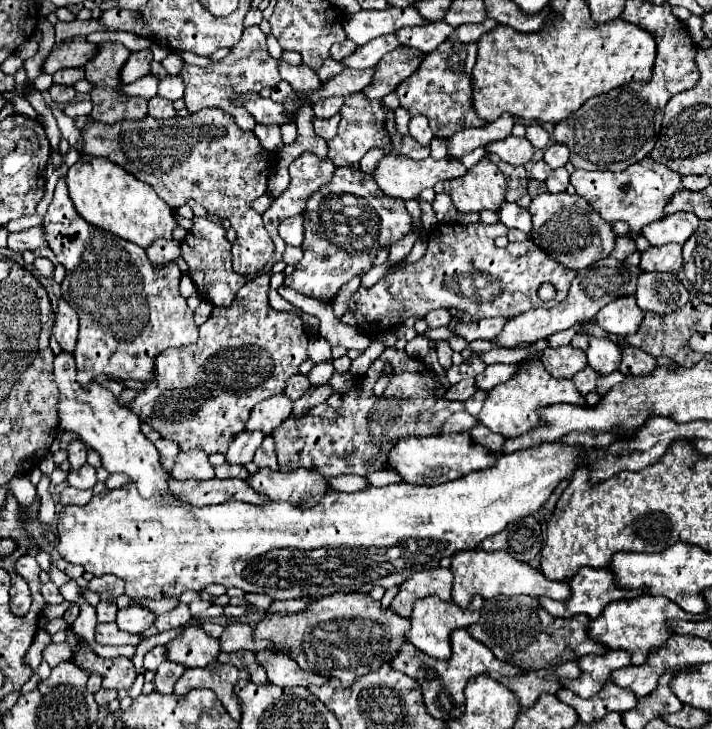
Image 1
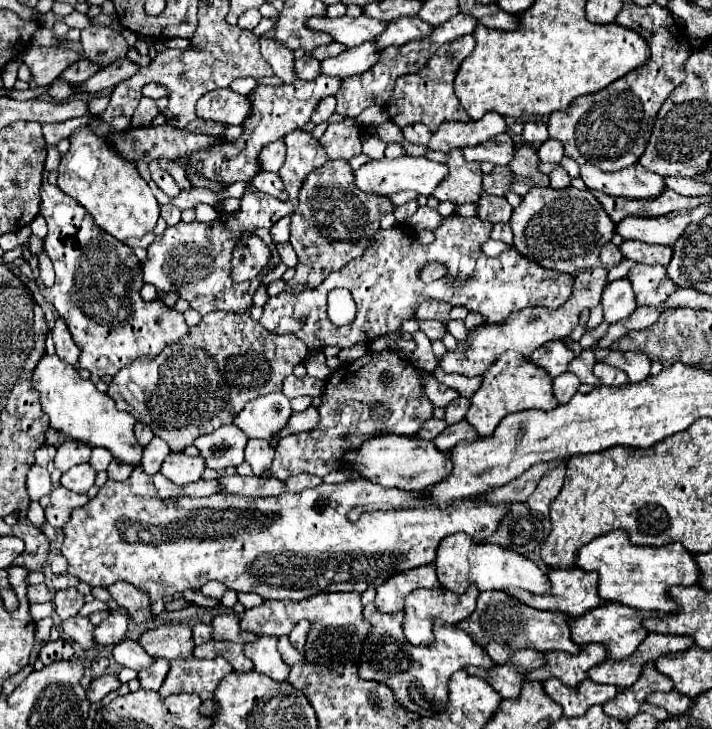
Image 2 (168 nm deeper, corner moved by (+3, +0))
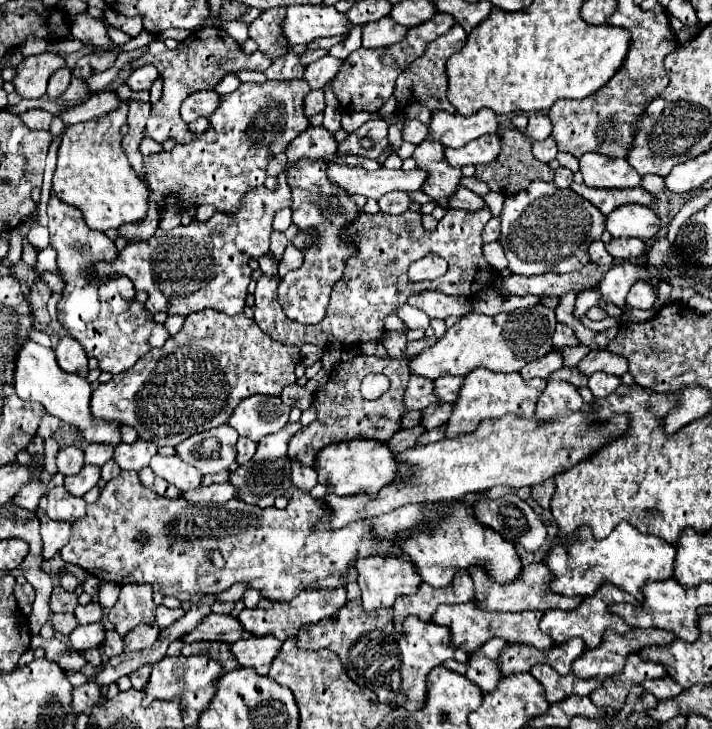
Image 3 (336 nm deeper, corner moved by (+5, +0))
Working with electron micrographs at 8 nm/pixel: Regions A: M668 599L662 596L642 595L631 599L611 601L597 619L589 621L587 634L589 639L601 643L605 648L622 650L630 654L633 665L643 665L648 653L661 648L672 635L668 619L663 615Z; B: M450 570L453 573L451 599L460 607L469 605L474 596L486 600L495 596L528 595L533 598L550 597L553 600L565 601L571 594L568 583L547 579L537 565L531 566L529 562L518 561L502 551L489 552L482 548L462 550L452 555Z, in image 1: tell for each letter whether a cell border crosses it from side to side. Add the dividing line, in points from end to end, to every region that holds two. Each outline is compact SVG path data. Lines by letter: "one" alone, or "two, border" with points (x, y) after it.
A: one
B: one

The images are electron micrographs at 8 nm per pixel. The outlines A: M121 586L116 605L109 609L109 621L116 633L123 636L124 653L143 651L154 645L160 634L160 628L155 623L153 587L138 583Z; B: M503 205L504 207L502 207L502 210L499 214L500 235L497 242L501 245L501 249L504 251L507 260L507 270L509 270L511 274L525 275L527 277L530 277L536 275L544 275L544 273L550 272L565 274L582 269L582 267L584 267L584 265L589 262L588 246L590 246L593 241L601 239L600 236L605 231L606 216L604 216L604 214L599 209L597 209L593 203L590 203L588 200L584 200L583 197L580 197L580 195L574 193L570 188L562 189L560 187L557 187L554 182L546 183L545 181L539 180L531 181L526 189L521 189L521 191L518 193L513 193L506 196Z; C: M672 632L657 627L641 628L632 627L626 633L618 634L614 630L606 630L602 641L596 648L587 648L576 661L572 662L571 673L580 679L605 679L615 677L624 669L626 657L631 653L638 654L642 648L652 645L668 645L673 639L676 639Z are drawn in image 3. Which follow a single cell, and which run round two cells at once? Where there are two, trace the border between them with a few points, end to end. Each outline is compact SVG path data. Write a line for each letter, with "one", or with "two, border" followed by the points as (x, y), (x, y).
A: two, border (154, 622), (136, 624), (122, 635)
B: one
C: one

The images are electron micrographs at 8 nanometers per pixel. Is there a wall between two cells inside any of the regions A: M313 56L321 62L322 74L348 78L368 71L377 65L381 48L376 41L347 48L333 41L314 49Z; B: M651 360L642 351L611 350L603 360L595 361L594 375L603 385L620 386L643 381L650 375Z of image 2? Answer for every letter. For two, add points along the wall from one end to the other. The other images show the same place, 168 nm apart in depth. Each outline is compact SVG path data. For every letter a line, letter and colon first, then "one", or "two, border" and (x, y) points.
A: two, border (347, 48), (334, 56), (320, 61)
B: two, border (603, 360), (617, 366), (627, 376), (629, 381)

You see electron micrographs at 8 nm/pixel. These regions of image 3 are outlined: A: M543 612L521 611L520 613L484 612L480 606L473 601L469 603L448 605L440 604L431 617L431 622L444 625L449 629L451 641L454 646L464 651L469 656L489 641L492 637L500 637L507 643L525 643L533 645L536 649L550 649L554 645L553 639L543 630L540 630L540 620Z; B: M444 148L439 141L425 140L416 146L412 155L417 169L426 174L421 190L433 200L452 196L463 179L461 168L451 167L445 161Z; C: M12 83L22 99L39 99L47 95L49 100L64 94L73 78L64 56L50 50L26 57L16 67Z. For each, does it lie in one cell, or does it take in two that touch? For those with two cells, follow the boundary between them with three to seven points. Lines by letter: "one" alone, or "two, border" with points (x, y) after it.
A: one
B: one
C: two, border (66, 66), (61, 66), (48, 79), (46, 93)

